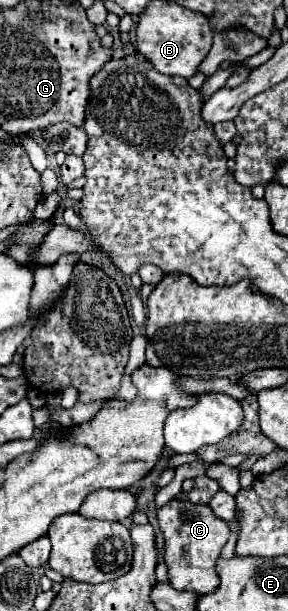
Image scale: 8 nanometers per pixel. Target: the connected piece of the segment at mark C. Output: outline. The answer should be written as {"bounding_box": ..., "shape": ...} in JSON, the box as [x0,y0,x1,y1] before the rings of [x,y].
{"bounding_box":[158,499,230,595],"shape":[[[172,499],[158,509],[158,523],[164,533],[166,553],[164,561],[168,565],[170,583],[174,589],[194,591],[196,595],[208,595],[218,589],[216,557],[230,537],[230,527],[226,521],[220,521],[208,505],[194,505],[192,501]]]}

